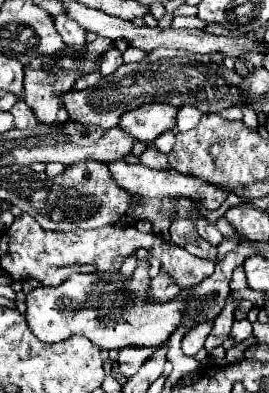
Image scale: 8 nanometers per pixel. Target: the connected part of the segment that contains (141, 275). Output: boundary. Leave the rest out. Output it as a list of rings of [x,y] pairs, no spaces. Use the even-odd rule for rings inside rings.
[[[139,261],[139,267],[131,277],[115,275],[113,279],[101,279],[99,273],[71,275],[57,287],[39,287],[29,291],[25,299],[25,319],[35,337],[47,343],[63,341],[71,335],[85,335],[93,345],[107,351],[129,345],[161,345],[177,329],[181,321],[183,299],[189,295],[189,289],[181,291],[177,299],[165,305],[147,305],[147,287],[149,261]],[[119,285],[133,285],[133,293]]]

